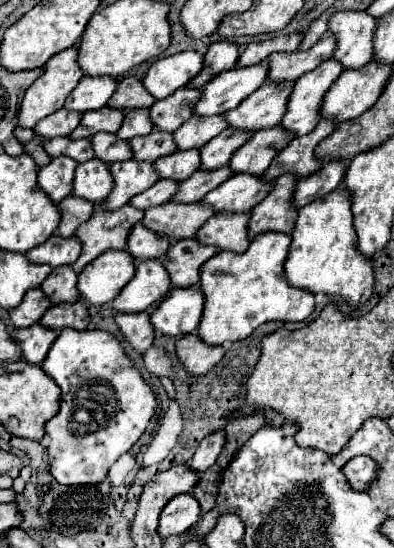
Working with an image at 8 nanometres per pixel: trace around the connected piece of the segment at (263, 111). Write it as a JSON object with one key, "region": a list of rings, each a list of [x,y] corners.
{"region":[[[263,83],[239,107],[223,113],[223,119],[231,129],[241,129],[251,133],[261,129],[271,129],[281,121],[285,113],[285,103],[289,99],[291,87],[293,83],[281,83],[281,85]]]}

